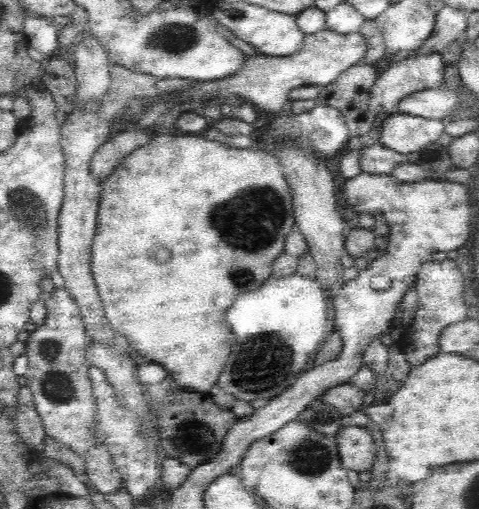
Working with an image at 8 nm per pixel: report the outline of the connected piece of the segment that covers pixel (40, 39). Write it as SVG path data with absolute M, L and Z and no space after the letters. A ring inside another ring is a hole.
M27 16L22 29L29 44L42 52L45 61L53 56L59 43L58 24L52 18Z

